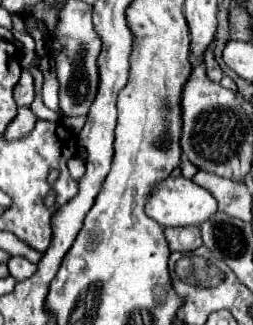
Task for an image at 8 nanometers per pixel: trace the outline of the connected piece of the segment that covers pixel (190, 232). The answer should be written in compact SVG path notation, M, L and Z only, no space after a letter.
M187 226L187 228L163 228L163 234L167 238L167 244L171 250L181 250L189 252L199 248L201 242L201 232L197 226Z

